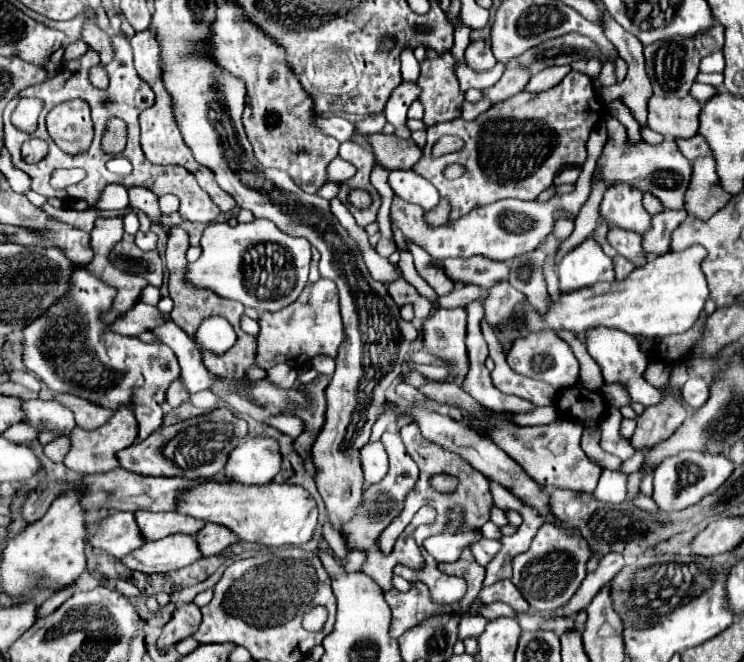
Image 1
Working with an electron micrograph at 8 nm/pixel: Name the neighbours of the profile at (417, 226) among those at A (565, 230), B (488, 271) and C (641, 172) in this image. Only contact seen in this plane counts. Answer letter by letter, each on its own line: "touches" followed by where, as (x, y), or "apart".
A: touches (553, 228)
B: touches (471, 256)
C: touches (605, 142)

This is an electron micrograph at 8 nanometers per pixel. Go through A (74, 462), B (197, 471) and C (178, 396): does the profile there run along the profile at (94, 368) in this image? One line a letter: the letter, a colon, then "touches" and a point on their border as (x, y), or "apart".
A: touches (134, 418)
B: touches (150, 433)
C: touches (168, 387)

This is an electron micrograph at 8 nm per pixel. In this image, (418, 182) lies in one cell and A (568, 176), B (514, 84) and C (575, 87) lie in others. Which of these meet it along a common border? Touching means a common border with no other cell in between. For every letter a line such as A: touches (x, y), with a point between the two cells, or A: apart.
A: apart
B: apart
C: touches (427, 181)

